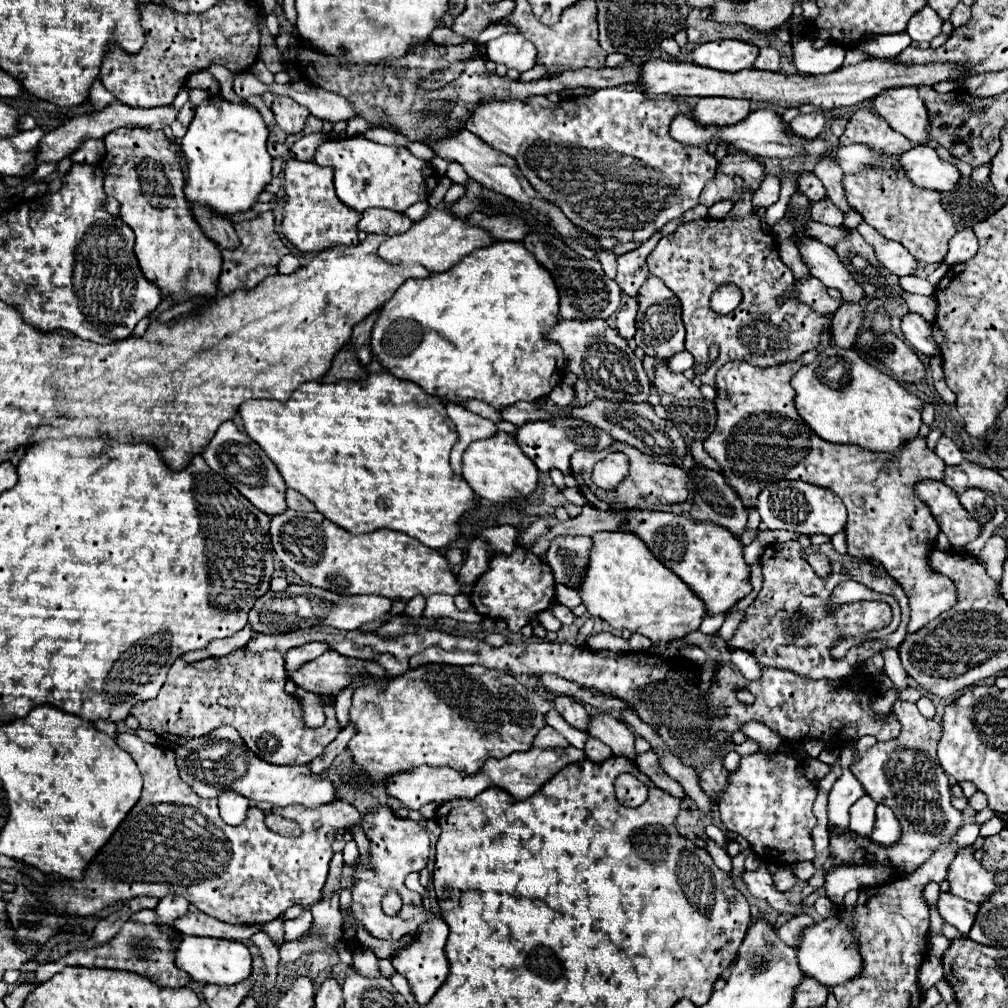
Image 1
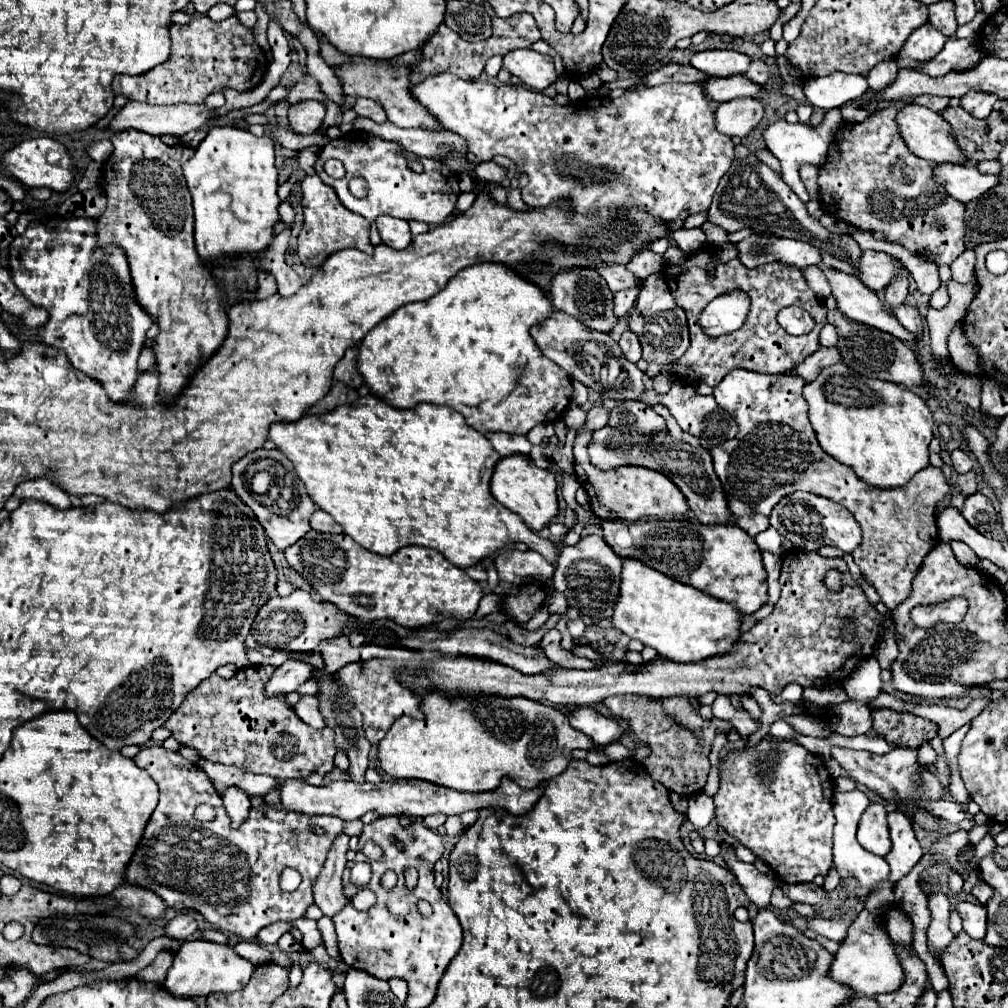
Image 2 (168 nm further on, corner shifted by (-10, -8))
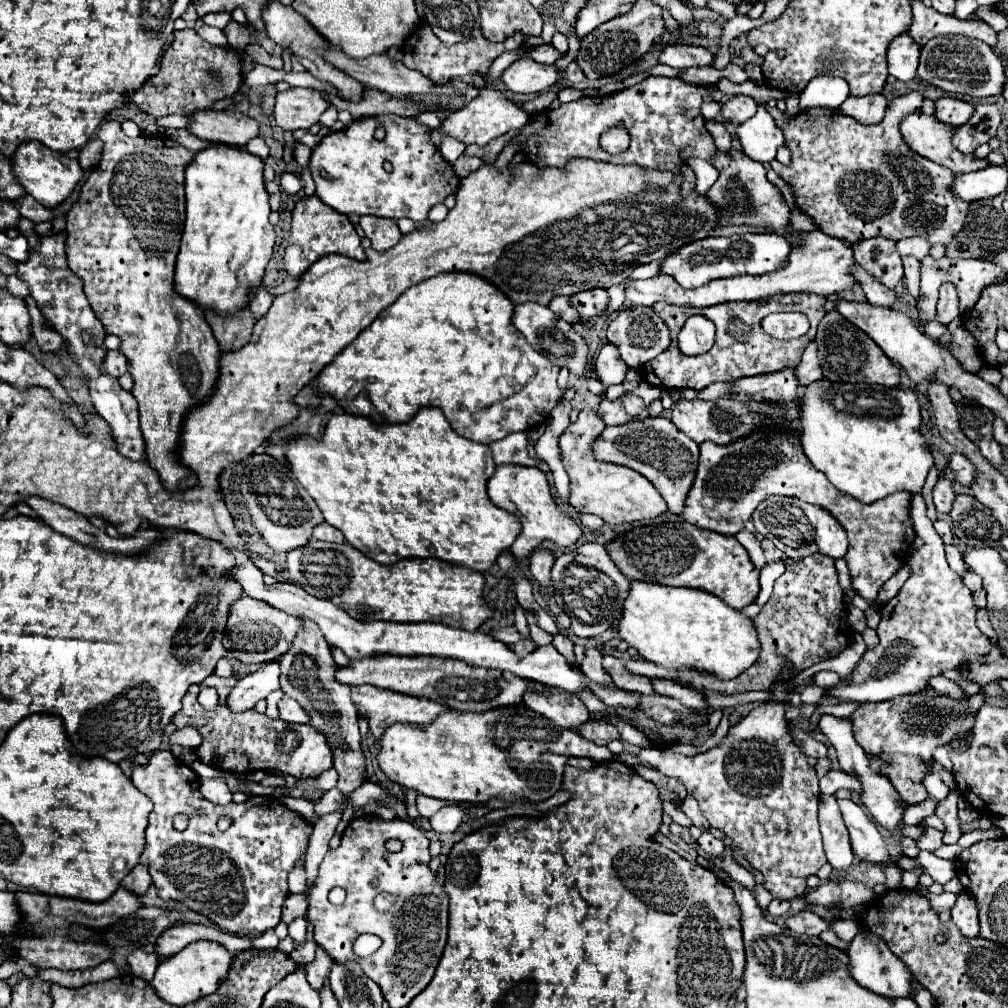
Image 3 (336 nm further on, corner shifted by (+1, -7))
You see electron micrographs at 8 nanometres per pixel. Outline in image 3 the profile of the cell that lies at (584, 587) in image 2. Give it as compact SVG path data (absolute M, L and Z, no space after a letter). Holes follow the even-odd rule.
M586 543L576 551L560 555L552 567L552 585L556 605L572 619L570 629L578 637L596 637L612 627L614 621L622 617L622 607L630 591L630 581L618 571L608 551L598 543Z

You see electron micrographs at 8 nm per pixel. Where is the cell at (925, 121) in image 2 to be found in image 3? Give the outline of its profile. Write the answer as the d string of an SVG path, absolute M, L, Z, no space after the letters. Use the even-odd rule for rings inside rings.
M912 113L912 115L904 117L904 121L900 125L900 131L902 131L904 141L908 143L908 147L912 151L916 151L918 155L922 155L922 157L926 157L926 159L930 159L934 163L940 163L940 165L948 167L956 175L964 175L964 173L970 173L970 171L980 171L980 169L988 167L988 159L986 157L978 159L974 153L960 153L952 145L952 135L956 133L956 127L940 123L934 117L928 117L928 115L922 115L922 113Z

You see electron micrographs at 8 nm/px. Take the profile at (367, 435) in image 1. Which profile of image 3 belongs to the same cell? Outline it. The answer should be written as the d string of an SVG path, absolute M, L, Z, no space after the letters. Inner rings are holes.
M422 407L414 415L414 419L410 419L408 423L400 423L400 425L376 425L370 419L364 419L364 417L358 417L358 415L340 413L340 415L334 415L330 419L330 423L326 425L324 437L320 441L312 439L312 437L298 437L298 439L292 439L292 443L288 443L286 447L288 447L286 449L286 459L290 463L292 473L302 483L302 487L310 493L310 497L316 501L316 505L320 507L326 523L330 523L332 527L340 529L342 535L346 537L346 541L354 549L362 551L366 557L374 559L380 565L394 565L400 559L412 559L412 557L422 557L422 559L436 557L436 559L442 559L442 561L448 561L448 563L456 563L456 565L464 565L464 567L470 567L474 571L484 573L484 571L488 571L496 563L496 559L498 559L500 553L510 551L512 543L516 541L516 537L522 531L520 519L514 513L508 513L506 509L496 507L488 499L486 483L494 475L494 469L496 469L490 447L484 445L484 443L476 443L476 441L470 441L470 439L464 439L464 437L456 435L452 431L450 423L444 419L442 411L436 409L436 407L430 407L430 409L428 407Z

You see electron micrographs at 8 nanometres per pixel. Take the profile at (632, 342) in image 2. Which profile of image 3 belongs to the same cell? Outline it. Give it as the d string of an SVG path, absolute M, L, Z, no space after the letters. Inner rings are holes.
M608 343L602 347L594 363L594 371L596 371L596 379L604 385L604 391L606 391L610 385L618 385L624 381L628 365L620 359L618 351Z

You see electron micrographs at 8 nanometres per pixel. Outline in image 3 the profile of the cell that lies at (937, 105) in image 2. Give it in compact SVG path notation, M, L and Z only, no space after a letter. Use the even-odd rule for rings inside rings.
M920 91L894 97L888 105L884 123L878 125L862 125L840 111L824 109L800 111L790 121L776 123L784 133L786 147L792 153L792 163L782 165L774 159L770 165L792 187L798 209L808 215L822 233L846 241L848 245L876 235L888 235L896 241L920 235L926 237L930 245L950 245L954 235L962 231L964 219L968 215L968 203L956 197L952 191L954 173L938 163L932 163L930 159L916 155L904 141L896 141L896 129L900 129L900 121L906 115L920 111L922 99L924 97Z

